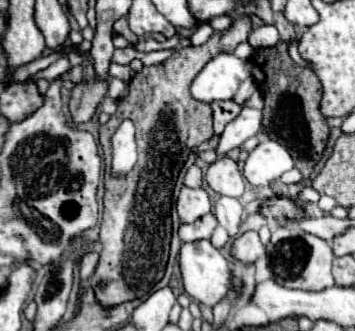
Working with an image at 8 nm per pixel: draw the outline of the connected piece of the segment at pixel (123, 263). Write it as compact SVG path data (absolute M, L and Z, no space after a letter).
M250 16L236 18L228 30L214 32L202 46L180 48L166 62L144 66L142 72L132 78L128 98L118 100L116 114L100 126L102 156L106 156L104 150L110 150L110 136L124 118L130 118L136 124L138 140L138 164L134 170L120 180L114 180L108 172L104 174L104 216L98 238L102 252L88 282L102 308L110 310L112 306L144 298L162 280L172 234L170 208L174 182L186 162L186 156L214 134L210 104L192 98L190 82L216 54L234 52L234 48L248 38L250 30Z

